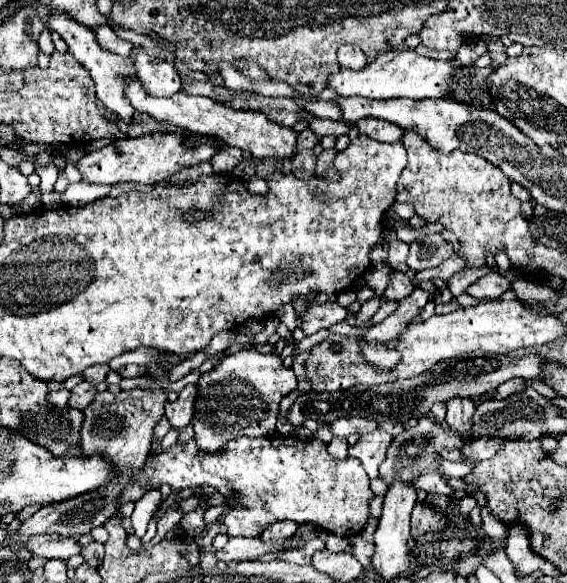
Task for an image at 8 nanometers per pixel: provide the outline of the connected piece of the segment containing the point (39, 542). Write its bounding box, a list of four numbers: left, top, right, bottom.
[21,534,81,560]

